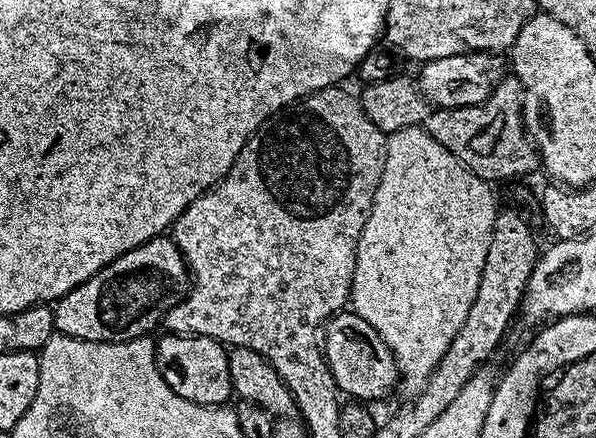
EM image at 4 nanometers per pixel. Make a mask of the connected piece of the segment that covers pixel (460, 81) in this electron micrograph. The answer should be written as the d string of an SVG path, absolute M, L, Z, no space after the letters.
M468 51L451 57L439 57L420 64L421 72L415 75L417 88L434 108L466 107L479 105L491 97L491 93L507 74L507 59L504 54L492 51Z

